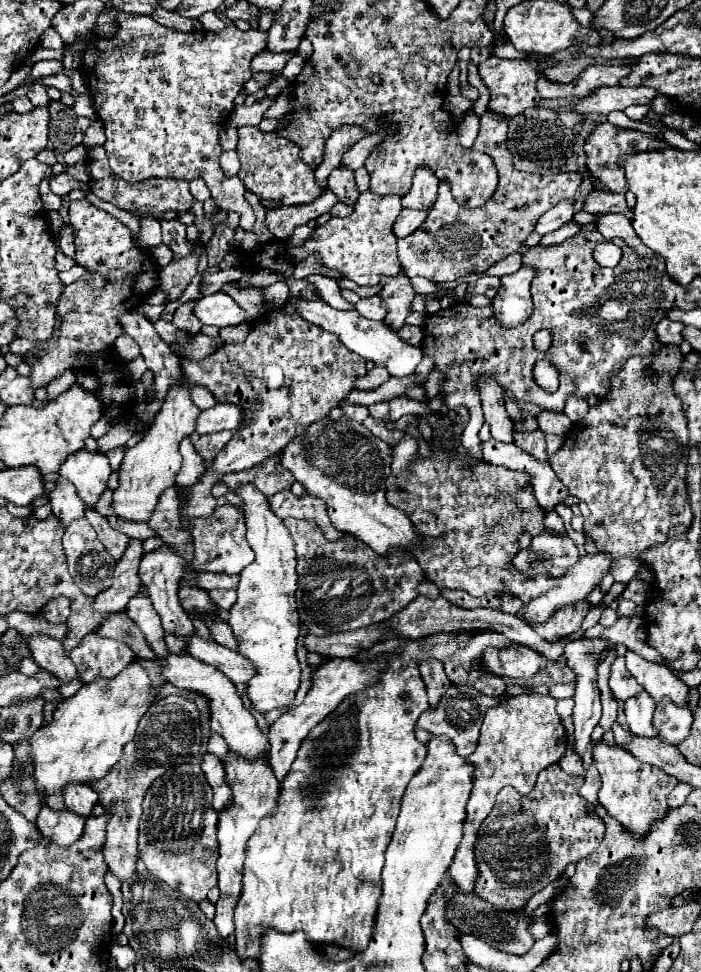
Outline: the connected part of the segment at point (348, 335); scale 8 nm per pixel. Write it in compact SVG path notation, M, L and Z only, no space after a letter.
M294 300L292 304L298 308L298 312L304 320L308 320L328 332L334 332L348 350L356 352L364 360L374 362L376 366L384 366L390 372L390 376L396 376L396 378L410 376L410 374L414 374L416 366L422 360L422 350L418 346L410 346L410 344L402 342L394 330L384 326L384 322L368 320L368 318L360 316L356 310L350 310L350 312L334 310L326 302L320 302L320 300Z

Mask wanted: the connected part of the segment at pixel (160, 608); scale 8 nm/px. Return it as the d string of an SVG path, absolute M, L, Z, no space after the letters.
M162 546L160 550L146 554L142 558L140 570L138 570L138 576L140 576L142 584L148 588L152 604L156 606L156 612L158 612L158 616L162 620L162 626L164 626L164 632L166 632L164 638L166 638L168 650L172 650L176 654L184 654L186 652L186 640L194 632L192 620L184 612L184 608L180 606L180 600L178 600L178 582L182 578L184 568L186 568L186 562L176 554L176 550L172 550L168 546Z

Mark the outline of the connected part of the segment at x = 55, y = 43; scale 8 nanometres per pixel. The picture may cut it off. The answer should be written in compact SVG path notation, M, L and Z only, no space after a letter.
M48 28L42 38L40 38L40 46L44 48L52 48L52 50L62 50L64 48L64 42L60 38L60 34L56 34L52 28Z

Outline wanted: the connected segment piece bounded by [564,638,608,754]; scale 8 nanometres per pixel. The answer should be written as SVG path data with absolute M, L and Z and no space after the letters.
M580 638L580 640L572 640L566 644L564 648L564 656L566 656L566 664L568 668L574 672L576 676L576 688L574 688L574 714L572 714L572 720L574 720L574 738L576 738L576 744L574 744L574 750L578 754L582 754L586 750L586 746L590 744L590 734L594 730L594 726L598 724L600 720L600 714L602 714L602 706L600 706L600 690L598 690L598 664L600 664L600 658L602 658L602 652L606 650L608 642L606 640L586 640L586 638Z

